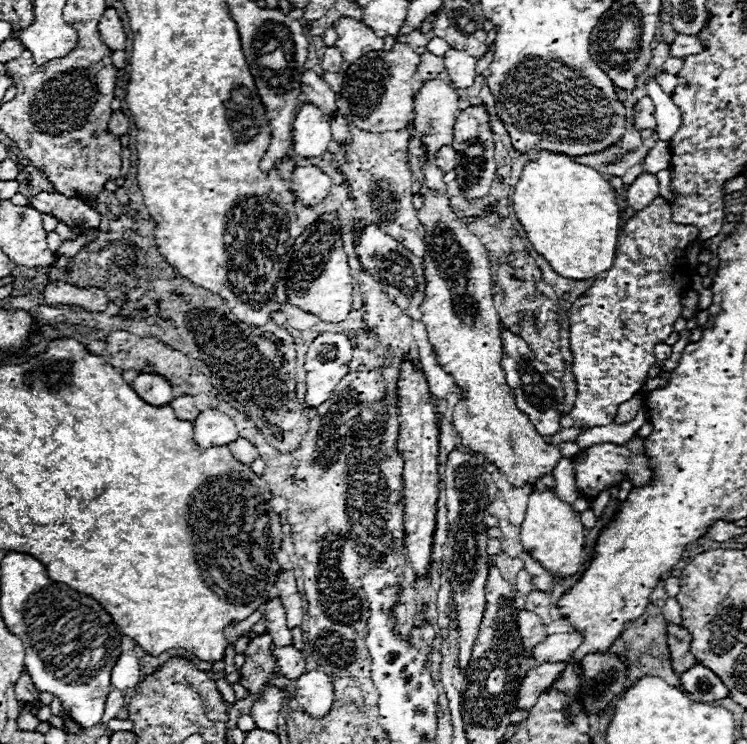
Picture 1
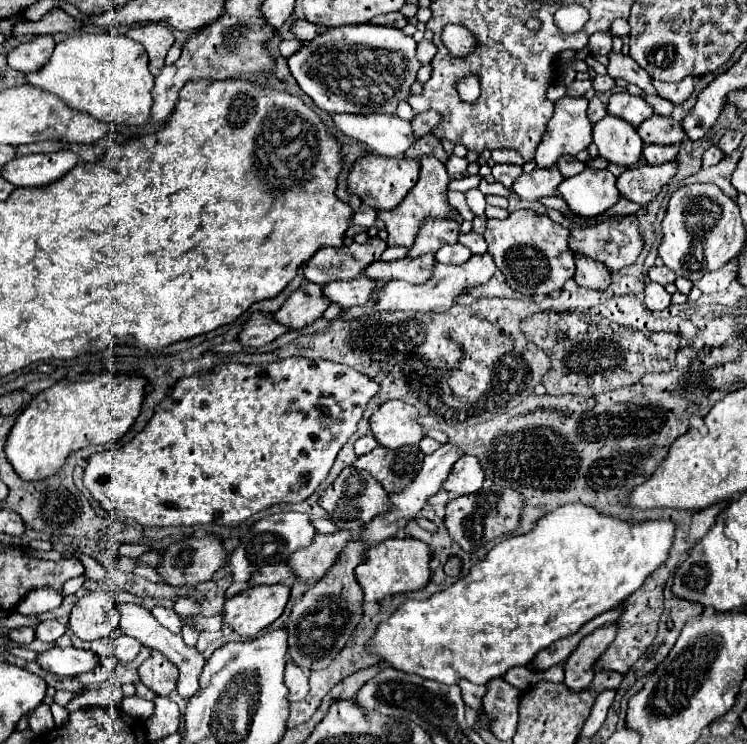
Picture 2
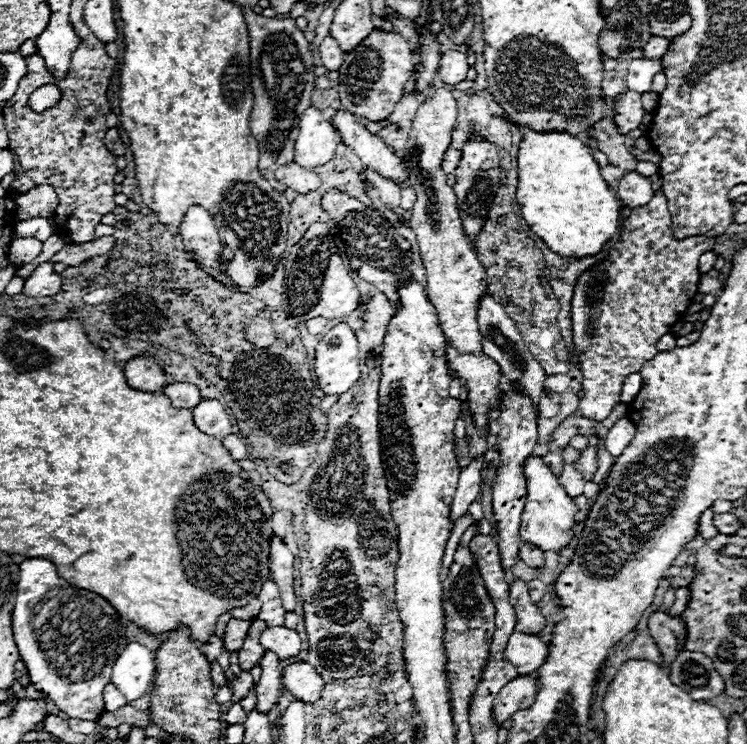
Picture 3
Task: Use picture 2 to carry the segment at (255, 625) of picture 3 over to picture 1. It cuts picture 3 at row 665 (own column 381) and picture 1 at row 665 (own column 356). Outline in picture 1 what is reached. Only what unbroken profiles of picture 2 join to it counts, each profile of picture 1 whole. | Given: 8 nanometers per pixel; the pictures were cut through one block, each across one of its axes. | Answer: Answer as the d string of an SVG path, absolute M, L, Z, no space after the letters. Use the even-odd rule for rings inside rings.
M258 634L248 642L248 648L244 650L244 666L240 670L240 684L248 692L262 692L262 688L270 682L270 676L274 674L276 660L270 654L272 638L268 634Z

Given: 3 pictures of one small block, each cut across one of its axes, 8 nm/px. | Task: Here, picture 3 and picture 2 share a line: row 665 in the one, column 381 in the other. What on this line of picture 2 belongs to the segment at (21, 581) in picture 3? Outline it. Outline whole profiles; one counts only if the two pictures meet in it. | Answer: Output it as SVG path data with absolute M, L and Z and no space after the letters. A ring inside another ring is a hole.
M360 24L328 28L320 32L314 40L304 42L300 50L288 58L288 66L298 86L314 100L320 110L326 110L328 114L394 114L398 102L408 100L422 62L416 58L414 38L406 36L400 28Z

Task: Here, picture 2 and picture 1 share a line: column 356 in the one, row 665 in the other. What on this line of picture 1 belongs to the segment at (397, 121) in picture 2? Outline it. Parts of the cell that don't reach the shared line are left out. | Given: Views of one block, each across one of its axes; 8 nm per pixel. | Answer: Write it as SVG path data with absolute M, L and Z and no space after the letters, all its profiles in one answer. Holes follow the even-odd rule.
M128 650L116 660L116 666L112 668L112 686L116 690L128 690L138 686L140 682L142 682L142 672L138 656L134 650Z

